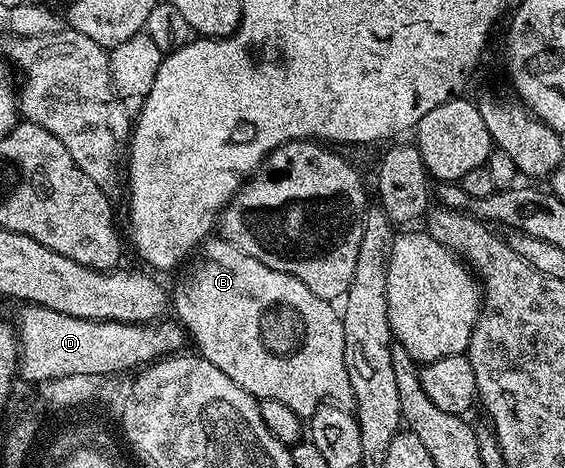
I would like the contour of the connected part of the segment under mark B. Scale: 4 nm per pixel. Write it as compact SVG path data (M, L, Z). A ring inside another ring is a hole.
M222 237L208 238L207 242L190 256L189 262L182 268L182 271L183 276L176 281L175 291L173 287L173 294L169 299L170 306L173 308L173 315L175 311L176 316L174 315L174 318L186 328L190 338L191 335L195 338L195 343L199 346L198 354L202 358L208 359L213 365L217 365L217 369L221 369L221 373L225 373L225 377L229 377L229 381L233 381L241 389L245 389L245 393L249 393L254 399L281 401L284 405L289 405L289 409L293 409L293 413L297 413L299 418L304 421L310 420L311 414L325 402L330 401L340 405L347 405L352 402L349 373L345 373L343 321L332 300L317 297L317 293L313 293L313 289L309 289L309 285L301 285L301 281L297 281L297 277L293 277L289 273L281 273L277 269L269 269L269 265L265 265L257 257L249 257L249 253L241 253L241 249L237 249Z

